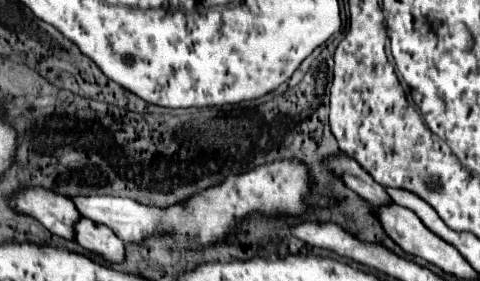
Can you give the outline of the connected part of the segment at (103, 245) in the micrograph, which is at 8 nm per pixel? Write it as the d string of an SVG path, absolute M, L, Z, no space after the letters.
M80 218L78 224L74 224L74 238L82 248L104 256L108 262L124 260L124 242L104 224Z

